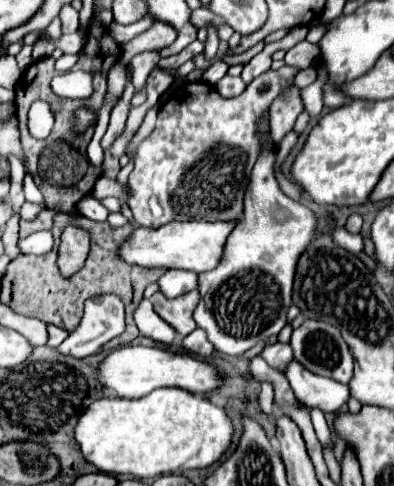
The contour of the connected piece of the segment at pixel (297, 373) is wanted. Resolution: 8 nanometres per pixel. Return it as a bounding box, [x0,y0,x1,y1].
[284,359,350,413]

